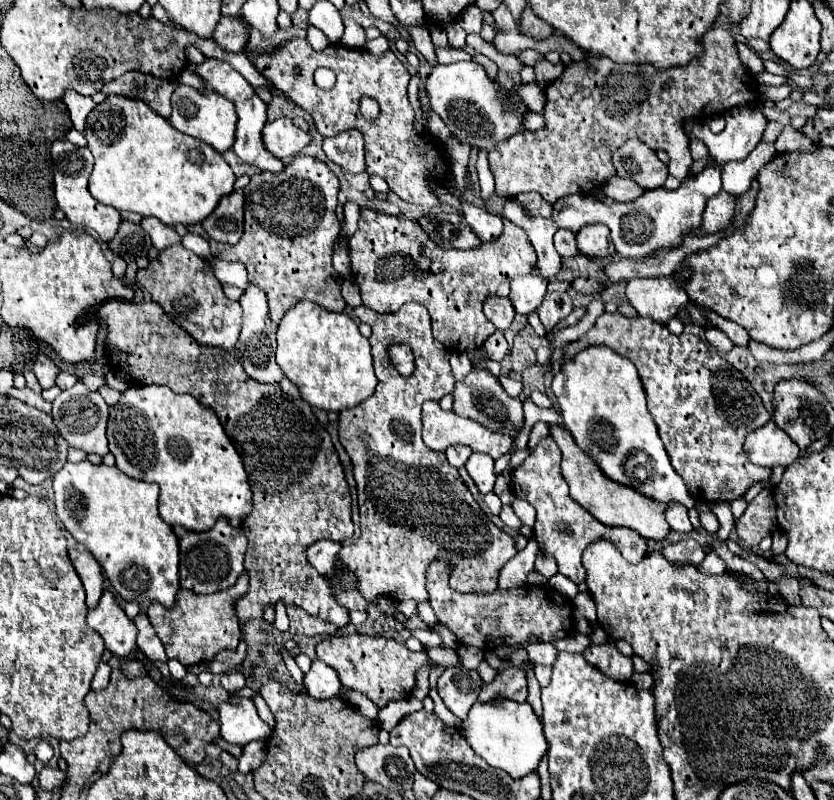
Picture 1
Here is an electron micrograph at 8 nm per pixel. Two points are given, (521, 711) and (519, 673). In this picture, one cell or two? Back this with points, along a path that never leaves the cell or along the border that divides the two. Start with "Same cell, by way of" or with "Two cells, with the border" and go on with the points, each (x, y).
Two cells, with the border (478, 701), (483, 703), (500, 697), (512, 698), (513, 700), (519, 702), (527, 701)

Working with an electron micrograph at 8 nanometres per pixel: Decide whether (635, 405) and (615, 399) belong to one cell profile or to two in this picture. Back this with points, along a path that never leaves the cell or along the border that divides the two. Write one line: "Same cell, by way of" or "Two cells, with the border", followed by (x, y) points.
Same cell, by way of (625, 402)

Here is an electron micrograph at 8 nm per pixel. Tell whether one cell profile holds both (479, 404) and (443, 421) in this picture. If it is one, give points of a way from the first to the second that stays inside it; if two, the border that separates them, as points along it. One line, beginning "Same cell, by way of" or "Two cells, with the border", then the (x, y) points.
Two cells, with the border (453, 409), (455, 414), (474, 420), (480, 425), (483, 424), (491, 432), (503, 433), (515, 438)

